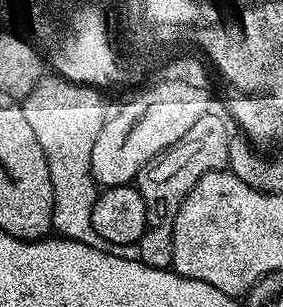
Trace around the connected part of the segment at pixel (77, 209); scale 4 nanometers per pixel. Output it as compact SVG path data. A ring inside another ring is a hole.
M46 75L20 105L24 111L24 119L28 119L29 125L32 126L32 132L36 134L36 139L40 139L40 147L48 159L48 171L54 188L53 232L57 236L91 245L106 254L116 255L117 258L136 261L140 257L138 243L111 243L106 239L100 239L100 235L96 235L96 227L92 227L92 207L100 189L95 185L94 176L90 173L88 149L92 149L92 143L84 143L84 139L80 139L82 133L80 135L78 133L62 133L62 131L66 131L66 129L62 129L62 117L64 117L64 121L68 121L66 115L72 113L70 97L72 97L72 93L64 87L64 84L60 85L59 75ZM58 97L62 97L62 99L58 99ZM66 97L68 97L68 101L66 101ZM60 105L64 105L64 107L60 109Z

